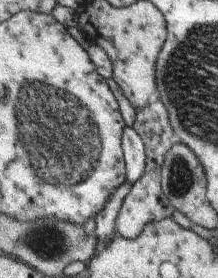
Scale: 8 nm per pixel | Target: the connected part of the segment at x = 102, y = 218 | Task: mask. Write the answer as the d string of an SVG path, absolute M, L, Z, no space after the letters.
M125 180L125 184L121 184L113 192L113 196L107 200L105 208L96 217L96 228L94 232L97 234L97 240L99 242L109 242L112 241L111 238L117 237L116 220L132 188L133 184L129 180Z

